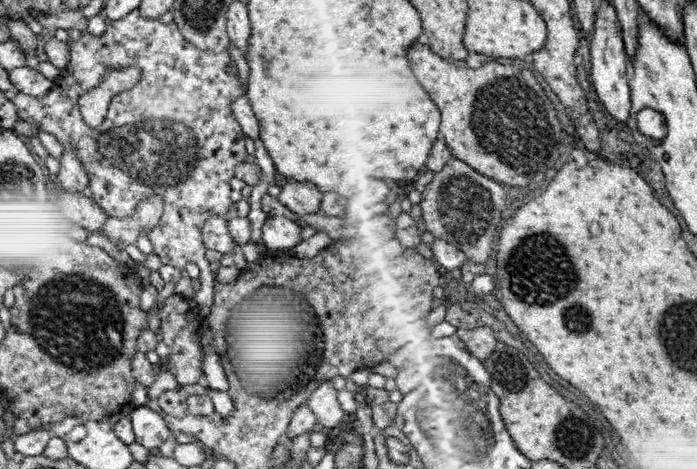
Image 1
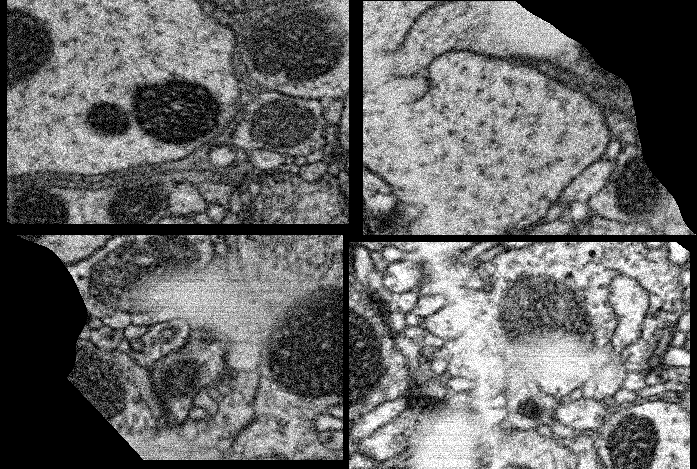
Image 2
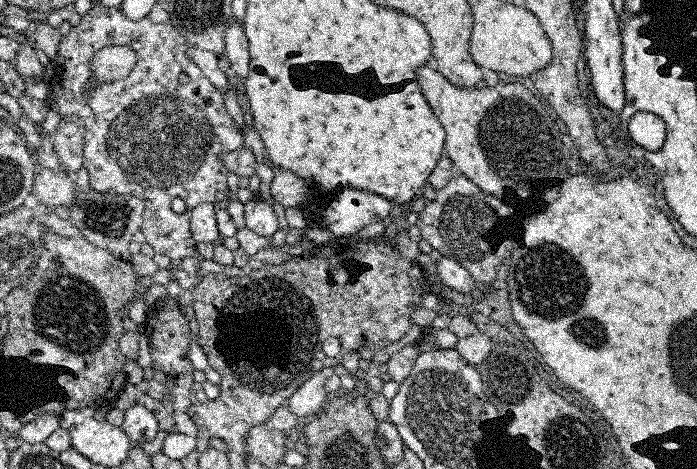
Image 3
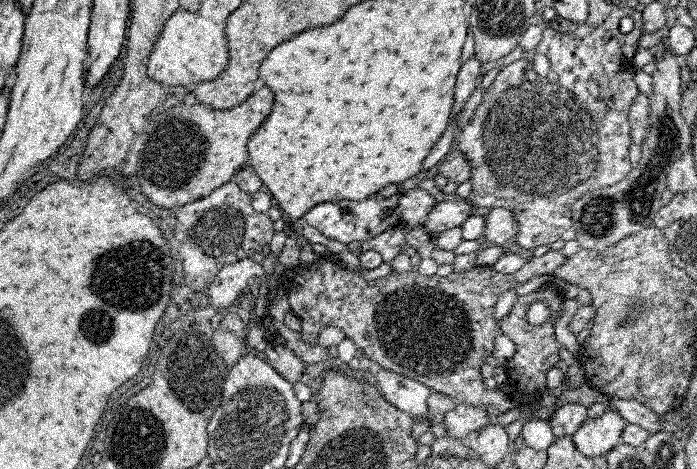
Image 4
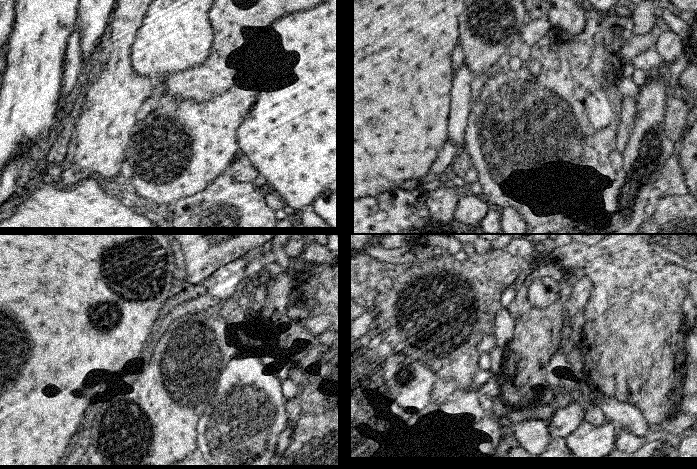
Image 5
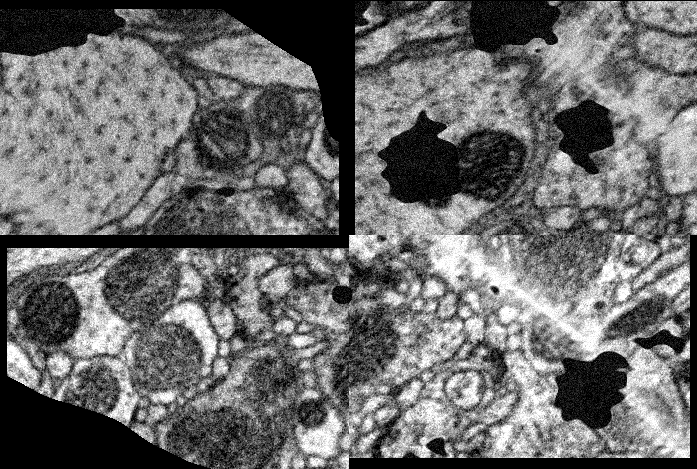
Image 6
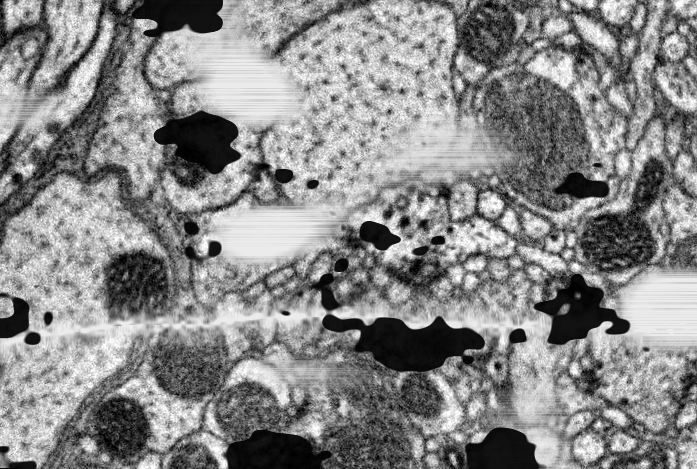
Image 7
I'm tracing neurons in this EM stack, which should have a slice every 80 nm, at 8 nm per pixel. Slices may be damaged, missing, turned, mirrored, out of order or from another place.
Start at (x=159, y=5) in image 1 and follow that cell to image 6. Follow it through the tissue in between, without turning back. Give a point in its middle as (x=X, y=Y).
(x=305, y=188)

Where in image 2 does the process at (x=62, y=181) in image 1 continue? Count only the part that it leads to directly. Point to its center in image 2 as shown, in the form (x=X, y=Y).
(x=607, y=380)

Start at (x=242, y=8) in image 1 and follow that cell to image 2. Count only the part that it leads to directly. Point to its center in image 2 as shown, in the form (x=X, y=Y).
(x=594, y=179)

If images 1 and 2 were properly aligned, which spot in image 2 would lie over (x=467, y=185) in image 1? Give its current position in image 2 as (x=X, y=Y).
(x=298, y=108)

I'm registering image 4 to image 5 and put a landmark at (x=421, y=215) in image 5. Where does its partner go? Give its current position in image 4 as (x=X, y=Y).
(x=399, y=221)

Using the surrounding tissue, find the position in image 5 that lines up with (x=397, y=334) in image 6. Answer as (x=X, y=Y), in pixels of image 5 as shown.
(x=463, y=285)

